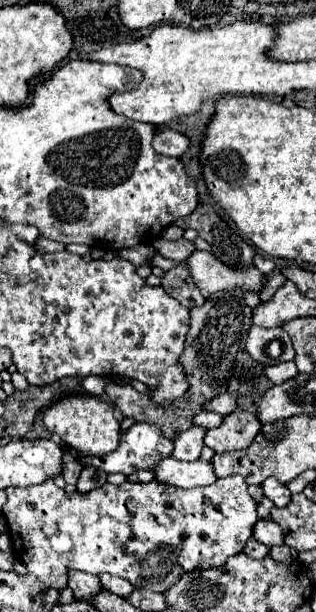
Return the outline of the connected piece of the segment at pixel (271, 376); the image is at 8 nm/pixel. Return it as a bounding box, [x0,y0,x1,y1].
[263,363,297,383]

